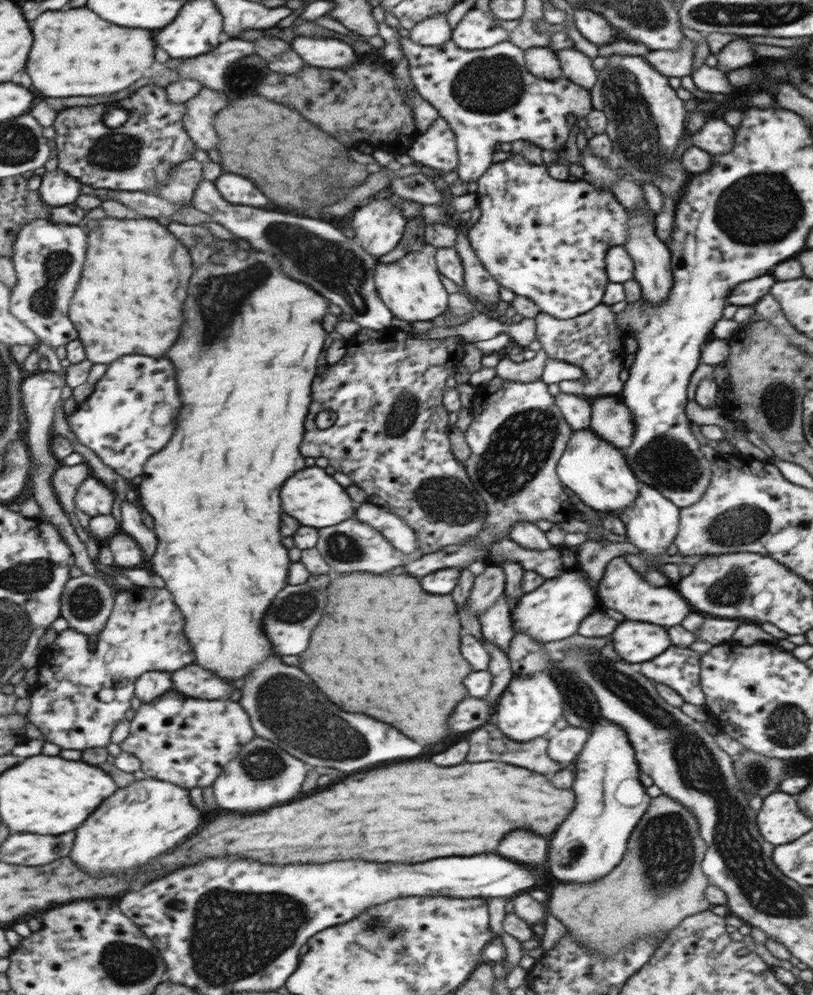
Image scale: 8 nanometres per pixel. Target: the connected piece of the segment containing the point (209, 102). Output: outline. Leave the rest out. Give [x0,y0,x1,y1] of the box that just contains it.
[183,85,227,150]

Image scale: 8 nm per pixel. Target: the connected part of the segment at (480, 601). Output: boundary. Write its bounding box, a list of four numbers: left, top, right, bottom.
[467,563,505,618]

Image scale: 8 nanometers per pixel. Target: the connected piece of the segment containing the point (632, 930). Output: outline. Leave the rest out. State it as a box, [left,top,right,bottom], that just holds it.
[545,794,712,956]

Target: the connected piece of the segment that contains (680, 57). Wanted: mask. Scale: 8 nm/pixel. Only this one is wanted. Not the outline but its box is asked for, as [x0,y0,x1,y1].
[644,38,694,80]

